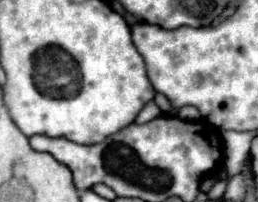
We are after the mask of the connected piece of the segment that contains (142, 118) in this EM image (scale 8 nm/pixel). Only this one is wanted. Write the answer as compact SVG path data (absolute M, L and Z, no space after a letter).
M150 101L150 103L146 103L144 107L142 107L142 111L138 113L138 117L136 117L136 121L138 123L148 123L150 119L154 119L154 117L158 117L162 111L158 109L158 105L154 103L154 101Z

